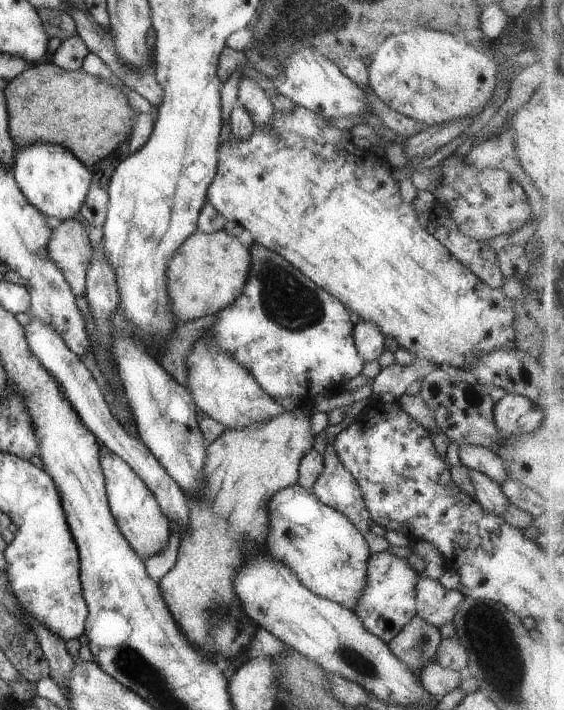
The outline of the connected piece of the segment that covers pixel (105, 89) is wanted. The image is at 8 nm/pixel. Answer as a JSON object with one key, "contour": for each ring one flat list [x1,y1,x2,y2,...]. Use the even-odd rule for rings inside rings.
{"contour":[[42,62,28,66,4,89,9,112,9,133,18,148,30,143,56,143,66,147,83,165,94,166,104,158,108,158,120,144,124,144,131,136,132,126,138,120,139,111,128,103,128,96,117,85,97,76,89,75,80,68,67,71,55,62]]}

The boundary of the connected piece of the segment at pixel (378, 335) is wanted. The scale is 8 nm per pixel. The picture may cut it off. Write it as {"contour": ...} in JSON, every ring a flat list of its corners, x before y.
{"contour":[[360,318,353,330,354,343,364,363,378,359,385,352,385,337,380,328]]}

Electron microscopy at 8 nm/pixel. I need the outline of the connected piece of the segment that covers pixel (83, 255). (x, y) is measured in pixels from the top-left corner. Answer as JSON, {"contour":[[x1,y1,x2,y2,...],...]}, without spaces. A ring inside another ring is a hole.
{"contour":[[77,219,61,221,51,230,47,255,58,265,75,295,84,296,87,266,93,251,89,229]]}

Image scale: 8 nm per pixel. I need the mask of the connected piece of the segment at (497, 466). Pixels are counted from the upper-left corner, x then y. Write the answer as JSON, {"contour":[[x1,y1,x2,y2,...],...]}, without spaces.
{"contour":[[460,444,458,446,458,454,460,462,467,469,482,472,488,478,492,478,498,485,502,484,508,476,506,476,506,462,502,458,498,458,492,450,470,444]]}

